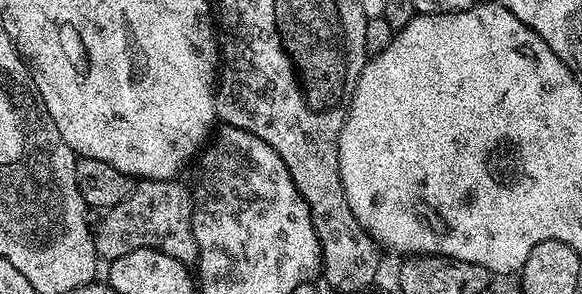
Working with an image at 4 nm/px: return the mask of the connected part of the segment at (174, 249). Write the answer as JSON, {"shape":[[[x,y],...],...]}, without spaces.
{"shape":[[[180,179],[140,181],[133,188],[132,194],[126,199],[122,199],[122,203],[103,210],[97,216],[100,217],[97,221],[95,218],[92,238],[96,244],[96,252],[103,260],[105,257],[105,262],[111,263],[130,251],[157,249],[160,253],[165,253],[174,259],[178,259],[183,265],[191,266],[198,258],[198,247],[192,230],[192,211],[192,189],[189,186],[184,186]]]}

